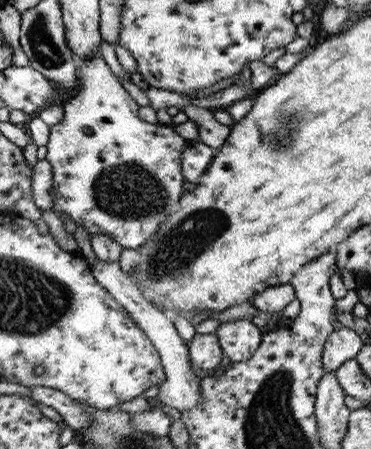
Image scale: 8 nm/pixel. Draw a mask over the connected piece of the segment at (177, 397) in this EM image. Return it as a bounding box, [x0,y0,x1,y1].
[91,260,201,411]

